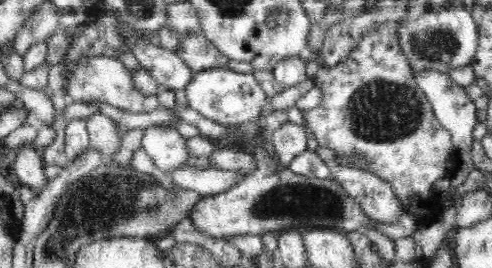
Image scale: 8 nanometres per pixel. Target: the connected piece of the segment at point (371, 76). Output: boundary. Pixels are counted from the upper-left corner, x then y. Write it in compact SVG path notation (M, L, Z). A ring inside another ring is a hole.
M397 21L376 25L362 35L345 61L332 68L322 66L315 75L315 84L323 94L322 100L313 110L303 113L320 149L329 150L338 157L364 157L368 164L359 169L386 181L401 200L406 214L428 222L434 220L443 208L441 198L435 194L434 184L443 178L452 178L461 162L450 132L436 119L430 101L413 77L412 67L401 51L398 34Z

